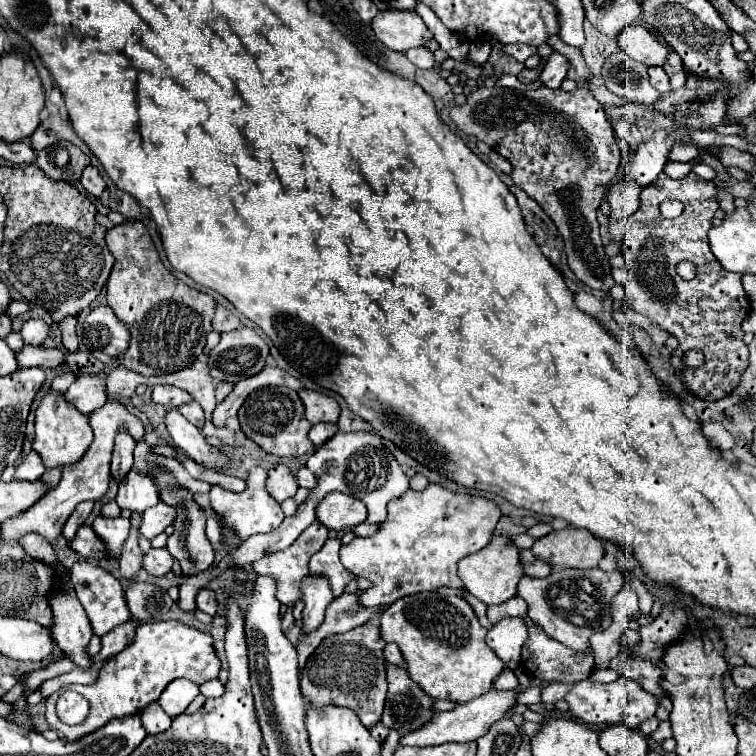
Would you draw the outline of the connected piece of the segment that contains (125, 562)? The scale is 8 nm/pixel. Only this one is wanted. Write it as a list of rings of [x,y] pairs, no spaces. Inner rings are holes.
[[[131,512],[131,532],[123,544],[123,552],[121,552],[121,572],[123,576],[131,578],[131,576],[137,576],[137,572],[141,570],[141,560],[143,560],[143,554],[139,550],[139,528],[141,528],[141,512]]]

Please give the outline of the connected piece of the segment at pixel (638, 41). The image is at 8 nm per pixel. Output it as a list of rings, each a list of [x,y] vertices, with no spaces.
[[[629,24],[617,38],[619,46],[637,62],[643,62],[645,66],[663,66],[669,50],[661,42],[653,38],[653,34],[641,26],[641,24]]]

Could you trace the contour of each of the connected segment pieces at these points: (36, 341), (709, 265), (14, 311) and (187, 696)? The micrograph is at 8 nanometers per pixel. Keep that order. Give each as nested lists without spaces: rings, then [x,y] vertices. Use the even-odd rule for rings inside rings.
[[[27,320],[21,328],[23,342],[29,346],[41,346],[43,340],[47,338],[47,334],[49,334],[49,328],[43,320]]]
[[[689,172],[685,178],[675,180],[669,178],[667,174],[661,174],[657,178],[657,184],[653,184],[653,188],[645,188],[639,196],[641,206],[639,210],[629,218],[629,234],[625,240],[625,264],[629,268],[629,280],[625,284],[625,302],[629,304],[631,310],[647,316],[653,324],[657,324],[661,330],[665,330],[667,334],[675,336],[679,340],[679,348],[675,350],[675,354],[671,356],[671,364],[679,376],[679,380],[683,382],[685,390],[695,394],[701,400],[721,400],[725,396],[729,396],[729,392],[733,392],[741,380],[741,374],[747,368],[747,346],[743,342],[743,330],[741,330],[741,322],[747,318],[749,310],[751,310],[751,302],[741,286],[741,274],[733,274],[733,272],[725,272],[721,268],[721,264],[717,262],[717,258],[713,256],[713,252],[709,250],[707,244],[707,232],[713,228],[713,216],[719,208],[717,202],[717,188],[715,182],[707,182],[701,176]],[[665,200],[679,200],[683,202],[685,210],[679,218],[675,220],[665,220],[659,214],[659,204]],[[679,260],[691,260],[697,266],[697,278],[695,280],[683,280],[681,276],[677,276],[675,266]],[[689,348],[697,348],[705,354],[705,364],[701,368],[685,368],[681,362],[681,356],[685,350]]]
[[[14,301],[11,302],[7,309],[7,314],[12,318],[18,315],[22,315],[30,312],[33,309],[33,305],[29,302]]]
[[[173,680],[173,684],[169,684],[169,688],[165,688],[165,692],[161,694],[159,704],[171,718],[175,718],[185,712],[185,708],[193,702],[197,694],[199,694],[197,684],[189,680]]]

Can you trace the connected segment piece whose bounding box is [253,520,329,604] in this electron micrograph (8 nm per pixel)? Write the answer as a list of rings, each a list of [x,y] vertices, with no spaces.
[[[315,520],[289,548],[253,562],[253,568],[261,576],[271,576],[277,586],[277,600],[291,604],[299,600],[299,582],[309,572],[309,558],[321,550],[327,540],[327,528]]]

